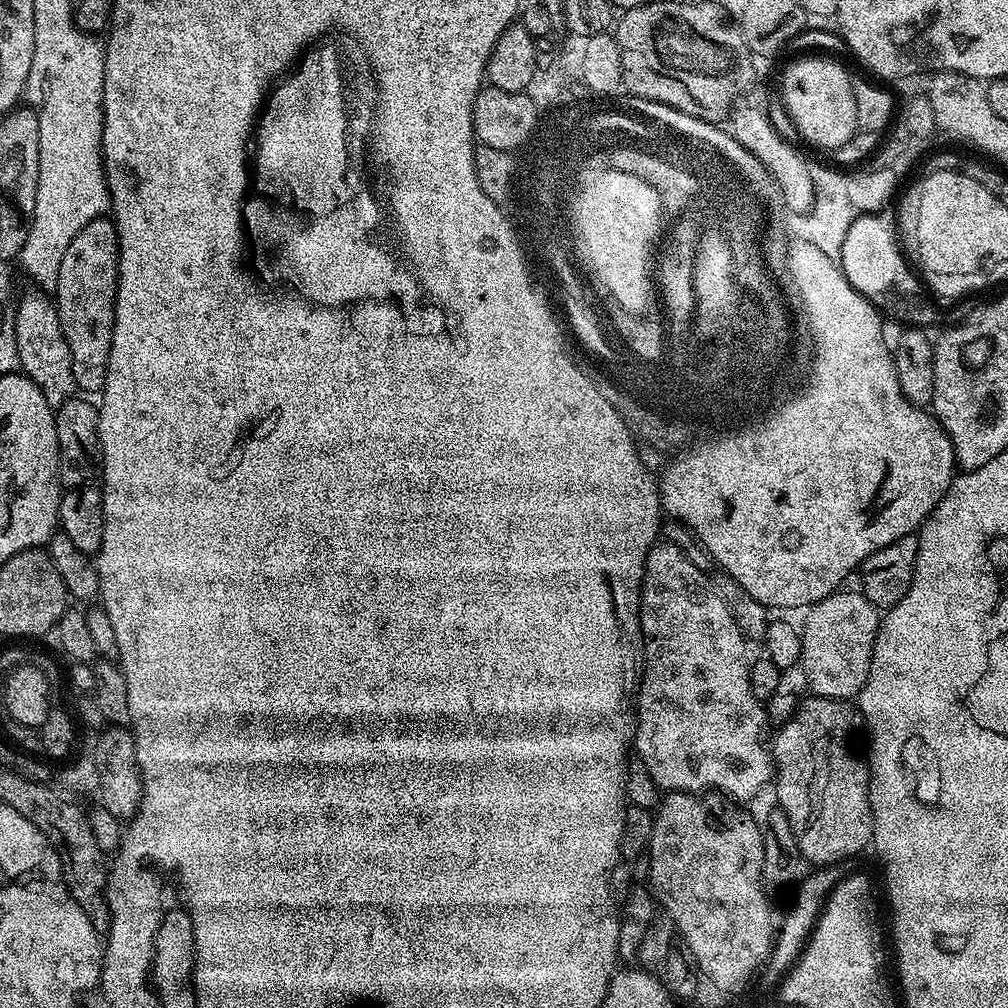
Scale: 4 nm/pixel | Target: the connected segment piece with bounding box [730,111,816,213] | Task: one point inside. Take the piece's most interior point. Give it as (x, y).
(793, 182)

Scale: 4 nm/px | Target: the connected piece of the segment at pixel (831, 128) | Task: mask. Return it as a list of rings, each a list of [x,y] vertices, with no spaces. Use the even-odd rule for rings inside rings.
[[[806,56],[793,59],[793,64],[784,72],[780,92],[784,95],[782,108],[788,111],[796,132],[808,144],[816,148],[843,149],[857,135],[854,114],[853,77],[841,61],[823,56]]]

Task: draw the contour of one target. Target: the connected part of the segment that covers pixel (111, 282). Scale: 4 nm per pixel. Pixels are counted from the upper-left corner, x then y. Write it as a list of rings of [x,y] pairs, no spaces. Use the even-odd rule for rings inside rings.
[[[101,218],[86,222],[86,226],[74,234],[74,242],[66,246],[66,254],[62,254],[62,266],[58,266],[54,289],[56,313],[66,346],[70,346],[74,382],[84,394],[99,393],[106,382],[110,342],[116,321],[119,265],[120,247],[116,245],[116,225],[111,219]]]

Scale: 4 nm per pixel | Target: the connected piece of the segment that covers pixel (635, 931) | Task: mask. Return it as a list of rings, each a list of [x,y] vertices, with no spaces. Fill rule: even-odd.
[[[648,912],[648,916],[628,916],[628,924],[624,924],[624,949],[620,951],[619,959],[628,963],[625,965],[660,977],[673,997],[680,999],[681,996],[684,1002],[690,1000],[695,988],[693,973],[696,968],[684,947],[684,940],[677,933],[676,924],[668,924],[664,912],[660,912],[660,916],[652,916],[652,912]],[[644,932],[648,932],[648,936],[644,936]]]

